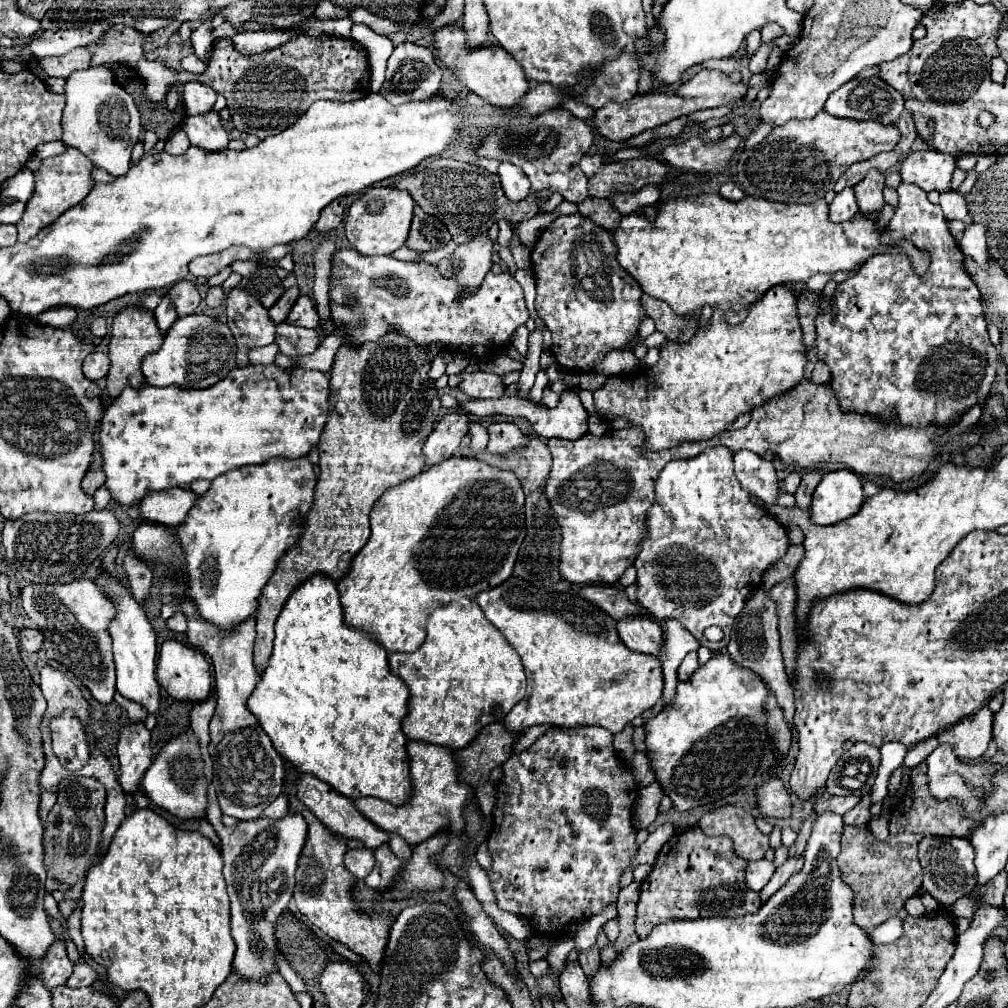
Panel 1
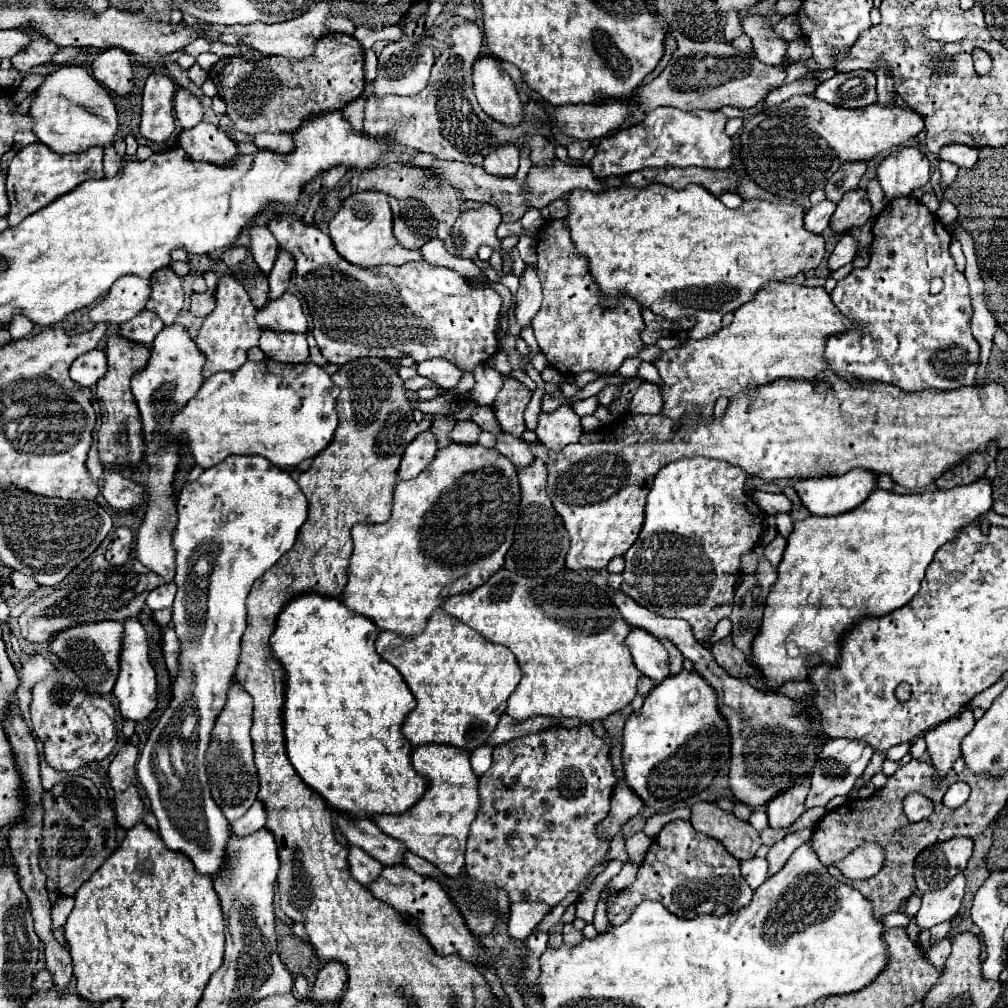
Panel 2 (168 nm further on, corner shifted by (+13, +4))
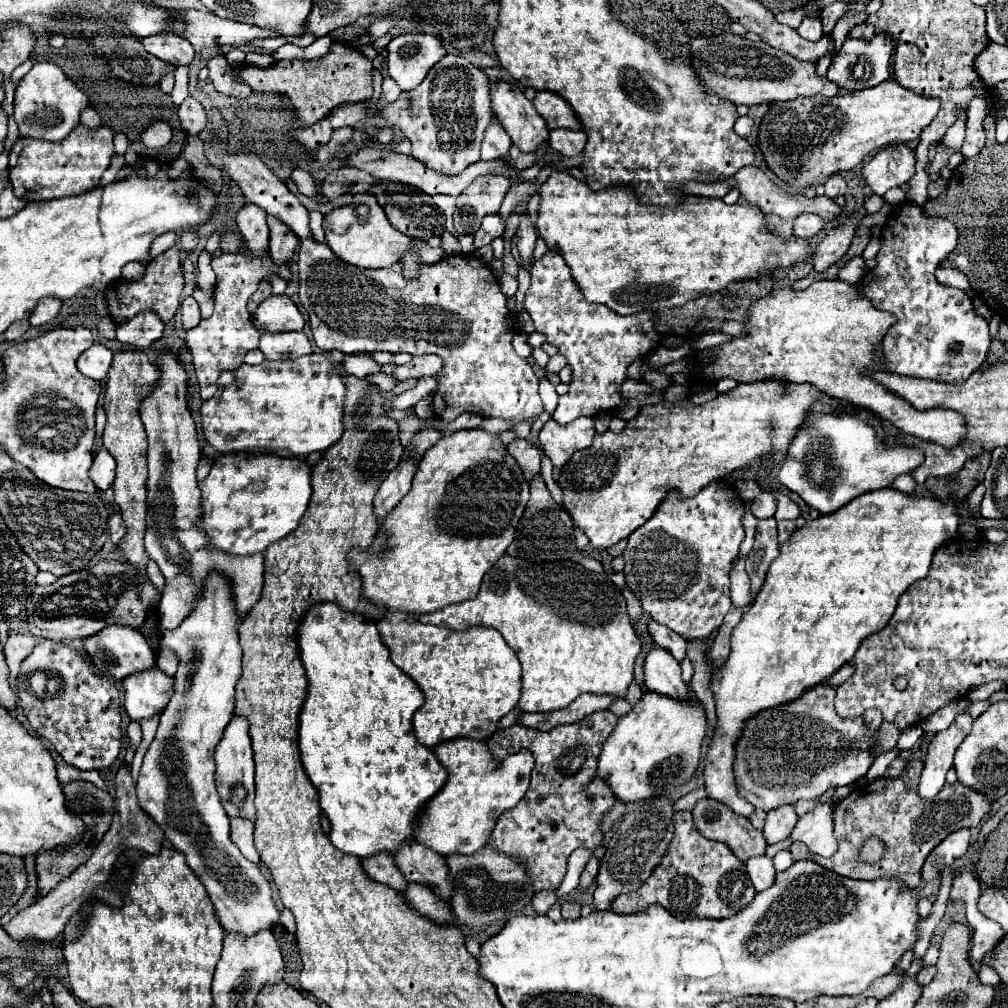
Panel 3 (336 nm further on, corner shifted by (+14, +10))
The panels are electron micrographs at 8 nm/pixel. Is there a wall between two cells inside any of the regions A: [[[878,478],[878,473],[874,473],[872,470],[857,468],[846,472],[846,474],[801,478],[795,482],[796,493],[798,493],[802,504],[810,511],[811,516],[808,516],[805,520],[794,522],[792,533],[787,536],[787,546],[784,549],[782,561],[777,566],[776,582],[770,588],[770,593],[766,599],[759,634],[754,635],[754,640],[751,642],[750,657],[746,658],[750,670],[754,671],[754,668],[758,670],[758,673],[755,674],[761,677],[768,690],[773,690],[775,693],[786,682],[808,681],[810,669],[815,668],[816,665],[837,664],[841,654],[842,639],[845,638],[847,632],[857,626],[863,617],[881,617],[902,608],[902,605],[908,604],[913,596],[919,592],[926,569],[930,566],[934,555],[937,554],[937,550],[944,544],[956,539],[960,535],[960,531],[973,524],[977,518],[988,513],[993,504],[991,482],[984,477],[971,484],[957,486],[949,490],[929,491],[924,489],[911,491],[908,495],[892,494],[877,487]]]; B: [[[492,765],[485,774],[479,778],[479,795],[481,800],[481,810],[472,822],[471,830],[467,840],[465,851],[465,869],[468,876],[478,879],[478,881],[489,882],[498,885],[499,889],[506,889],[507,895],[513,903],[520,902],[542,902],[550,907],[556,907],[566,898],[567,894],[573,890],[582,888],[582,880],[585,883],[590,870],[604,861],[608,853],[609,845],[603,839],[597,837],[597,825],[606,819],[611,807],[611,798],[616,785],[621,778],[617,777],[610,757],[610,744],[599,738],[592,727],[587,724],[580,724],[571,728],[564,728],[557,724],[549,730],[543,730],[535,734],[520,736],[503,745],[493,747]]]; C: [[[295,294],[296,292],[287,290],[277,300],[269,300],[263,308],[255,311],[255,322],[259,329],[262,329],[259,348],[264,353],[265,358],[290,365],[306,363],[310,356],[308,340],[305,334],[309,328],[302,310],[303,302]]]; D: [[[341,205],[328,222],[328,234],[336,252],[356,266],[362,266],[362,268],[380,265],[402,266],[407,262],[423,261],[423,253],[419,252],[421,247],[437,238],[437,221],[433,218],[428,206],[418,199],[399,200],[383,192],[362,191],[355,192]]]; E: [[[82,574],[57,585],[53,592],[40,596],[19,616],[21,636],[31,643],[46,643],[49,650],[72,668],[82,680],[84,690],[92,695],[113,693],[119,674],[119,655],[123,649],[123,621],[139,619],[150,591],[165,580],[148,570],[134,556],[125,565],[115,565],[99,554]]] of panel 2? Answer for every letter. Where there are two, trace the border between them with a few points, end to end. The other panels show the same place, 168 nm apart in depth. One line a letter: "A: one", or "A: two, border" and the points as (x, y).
A: two, border (877, 488), (848, 511), (831, 516), (811, 515)
B: one
C: two, border (262, 331), (264, 329), (271, 329), (275, 331), (304, 333)
D: two, border (389, 197), (388, 202), (391, 211), (393, 236), (405, 247), (418, 251)
E: two, border (122, 622), (113, 619), (83, 622), (62, 630), (48, 644)

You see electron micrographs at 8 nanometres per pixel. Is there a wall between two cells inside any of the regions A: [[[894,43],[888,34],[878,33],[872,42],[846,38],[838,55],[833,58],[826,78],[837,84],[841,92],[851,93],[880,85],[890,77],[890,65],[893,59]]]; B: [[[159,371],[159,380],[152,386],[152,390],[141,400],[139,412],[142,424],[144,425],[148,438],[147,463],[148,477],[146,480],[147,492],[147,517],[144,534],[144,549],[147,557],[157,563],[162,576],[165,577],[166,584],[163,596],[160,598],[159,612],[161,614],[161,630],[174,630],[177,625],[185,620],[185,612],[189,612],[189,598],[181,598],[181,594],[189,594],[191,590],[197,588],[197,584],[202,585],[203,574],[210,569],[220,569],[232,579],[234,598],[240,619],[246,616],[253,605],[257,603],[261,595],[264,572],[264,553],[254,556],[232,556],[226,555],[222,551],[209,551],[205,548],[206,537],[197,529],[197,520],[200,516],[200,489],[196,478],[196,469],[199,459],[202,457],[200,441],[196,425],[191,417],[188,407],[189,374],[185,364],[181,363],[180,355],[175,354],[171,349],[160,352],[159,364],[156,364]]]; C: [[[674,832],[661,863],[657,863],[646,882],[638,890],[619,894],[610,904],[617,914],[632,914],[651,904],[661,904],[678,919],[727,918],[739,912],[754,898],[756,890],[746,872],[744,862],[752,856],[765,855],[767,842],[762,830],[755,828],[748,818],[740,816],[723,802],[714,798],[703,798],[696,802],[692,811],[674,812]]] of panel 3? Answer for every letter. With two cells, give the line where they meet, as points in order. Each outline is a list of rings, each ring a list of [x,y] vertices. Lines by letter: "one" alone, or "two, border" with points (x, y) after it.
A: one
B: one
C: two, border (692, 811), (691, 819), (693, 824), (706, 837), (722, 841), (743, 863)

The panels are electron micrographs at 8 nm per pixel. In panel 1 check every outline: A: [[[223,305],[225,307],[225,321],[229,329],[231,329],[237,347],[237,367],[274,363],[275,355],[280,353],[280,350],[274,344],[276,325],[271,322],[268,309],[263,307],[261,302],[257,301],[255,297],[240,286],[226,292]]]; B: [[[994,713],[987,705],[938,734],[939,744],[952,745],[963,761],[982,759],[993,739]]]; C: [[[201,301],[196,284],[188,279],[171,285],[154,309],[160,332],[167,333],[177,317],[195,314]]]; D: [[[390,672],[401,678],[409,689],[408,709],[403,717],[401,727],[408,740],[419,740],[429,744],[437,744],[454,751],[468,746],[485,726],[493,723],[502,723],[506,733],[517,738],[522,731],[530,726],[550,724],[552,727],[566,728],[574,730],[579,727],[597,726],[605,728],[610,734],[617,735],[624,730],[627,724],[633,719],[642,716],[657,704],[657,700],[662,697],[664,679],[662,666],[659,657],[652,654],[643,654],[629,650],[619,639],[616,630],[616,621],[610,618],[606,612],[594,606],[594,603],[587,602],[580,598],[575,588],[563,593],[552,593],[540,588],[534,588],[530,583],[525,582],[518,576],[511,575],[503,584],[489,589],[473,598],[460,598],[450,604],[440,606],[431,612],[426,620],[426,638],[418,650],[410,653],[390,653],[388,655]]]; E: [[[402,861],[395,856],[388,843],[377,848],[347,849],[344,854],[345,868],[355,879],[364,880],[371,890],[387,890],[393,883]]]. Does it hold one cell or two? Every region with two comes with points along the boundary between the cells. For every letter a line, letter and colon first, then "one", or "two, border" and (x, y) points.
A: two, border (273, 343), (251, 348), (246, 353), (249, 364)
B: one
C: two, border (167, 292), (172, 304), (178, 316)
D: two, border (474, 598), (484, 617), (516, 653), (525, 674), (525, 694), (504, 716), (502, 722)
E: two, border (372, 849), (374, 863), (364, 879)

